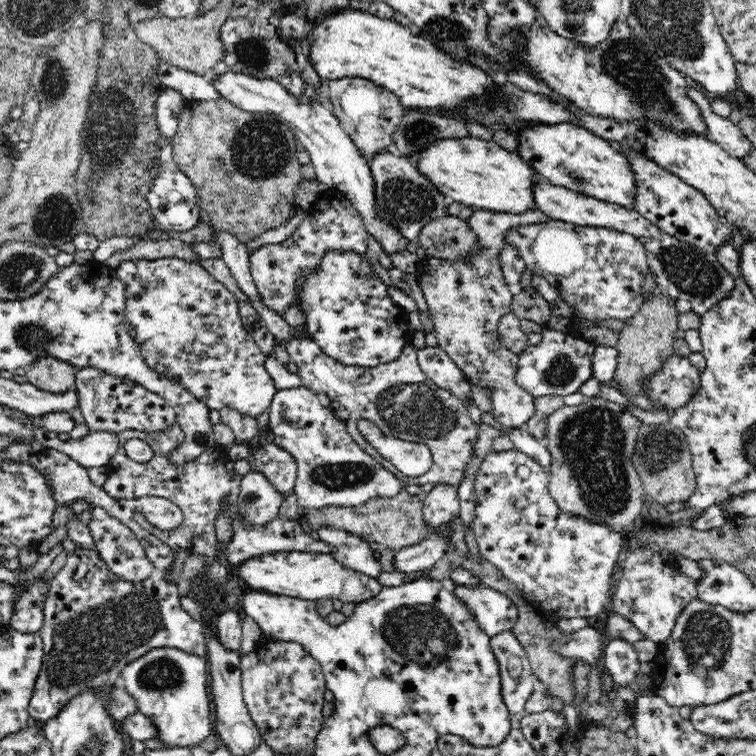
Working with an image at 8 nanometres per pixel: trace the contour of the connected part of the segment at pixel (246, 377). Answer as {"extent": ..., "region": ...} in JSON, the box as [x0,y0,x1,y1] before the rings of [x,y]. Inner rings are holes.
{"extent":[115,257,277,418],"region":[[[166,257],[160,260],[126,260],[122,262],[115,270],[116,277],[126,285],[126,310],[125,317],[127,320],[128,331],[132,335],[132,340],[138,343],[138,348],[142,353],[142,358],[148,366],[156,371],[159,375],[164,376],[174,383],[182,385],[196,399],[200,400],[210,411],[220,411],[222,408],[234,408],[242,416],[252,416],[256,418],[266,418],[273,396],[277,393],[277,388],[274,386],[273,377],[266,370],[265,360],[266,355],[260,351],[260,348],[254,343],[252,336],[246,332],[238,313],[238,300],[234,294],[222,283],[218,282],[207,272],[201,265],[192,261],[182,260],[177,257]]]}

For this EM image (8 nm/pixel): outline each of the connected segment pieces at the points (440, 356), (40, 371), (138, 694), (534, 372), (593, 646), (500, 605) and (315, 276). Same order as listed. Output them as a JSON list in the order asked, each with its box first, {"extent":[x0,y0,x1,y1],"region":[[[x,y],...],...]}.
[{"extent":[416,346,473,407],"region":[[[424,346],[416,350],[416,359],[428,378],[440,388],[449,389],[466,407],[468,400],[473,400],[471,384],[445,350],[439,346]]]},{"extent":[26,356,77,394],"region":[[[54,356],[36,357],[34,362],[26,368],[27,382],[36,385],[44,392],[60,394],[74,389],[77,370],[65,360],[58,360]]]},{"extent":[121,648,213,749],"region":[[[154,648],[147,654],[144,654],[144,656],[140,656],[137,660],[130,661],[130,664],[126,665],[127,666],[121,673],[122,678],[124,679],[126,693],[132,696],[133,700],[136,700],[137,712],[140,712],[140,714],[143,714],[144,716],[148,716],[149,719],[157,725],[158,732],[160,732],[160,735],[158,735],[157,737],[166,745],[166,749],[201,747],[202,742],[204,742],[207,736],[210,736],[210,734],[212,734],[213,724],[213,712],[212,707],[210,707],[210,697],[208,696],[209,677],[206,675],[206,658],[192,655],[188,652],[177,650],[176,648]]]},{"extent":[514,328,595,396],"region":[[[544,328],[542,339],[528,348],[519,356],[518,368],[514,377],[516,382],[532,396],[568,396],[578,389],[586,380],[593,377],[592,359],[595,344],[586,342],[580,336],[566,332]]]},{"extent":[551,627,604,665],"region":[[[587,627],[566,634],[558,643],[553,643],[551,646],[565,658],[576,658],[594,665],[600,661],[604,640],[596,628]]]},{"extent":[453,585,519,637],"region":[[[456,585],[453,595],[464,601],[466,609],[474,612],[474,619],[488,637],[510,631],[516,624],[519,611],[503,592],[484,585]]]},{"extent":[300,249,416,368],"region":[[[353,249],[326,252],[319,268],[302,284],[300,304],[308,314],[305,329],[322,352],[345,365],[374,368],[401,355],[405,344],[410,343],[416,320],[390,300],[388,287],[372,274],[362,255]]]}]

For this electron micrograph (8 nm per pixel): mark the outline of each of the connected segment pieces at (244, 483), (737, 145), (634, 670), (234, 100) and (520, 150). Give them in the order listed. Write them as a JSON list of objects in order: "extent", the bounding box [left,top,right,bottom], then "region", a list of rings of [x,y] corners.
[{"extent":[236,470,284,525],"region":[[[251,470],[240,480],[236,509],[244,523],[263,525],[278,516],[278,508],[284,499],[266,476]]]},{"extent":[688,85,753,160],"region":[[[692,85],[688,87],[688,95],[696,101],[697,107],[701,109],[706,129],[709,130],[709,140],[718,144],[731,156],[740,160],[748,159],[750,152],[753,151],[753,145],[744,136],[742,130],[728,117],[724,118],[712,111],[712,107],[710,107],[712,99],[708,98],[704,91],[698,90]]]},{"extent":[604,638,641,687],"region":[[[620,638],[615,640],[604,648],[604,664],[617,686],[630,687],[639,676],[641,663],[632,645]]]},{"extent":[209,70,409,256],"region":[[[232,70],[218,73],[215,77],[209,75],[211,86],[217,90],[222,98],[229,100],[234,106],[253,113],[268,113],[276,117],[282,124],[293,130],[295,139],[298,139],[308,151],[316,180],[326,183],[329,188],[336,188],[346,196],[346,201],[360,213],[364,227],[381,244],[382,252],[390,256],[398,250],[406,250],[409,243],[393,226],[380,220],[374,207],[374,178],[370,171],[369,160],[359,154],[358,147],[351,137],[340,125],[338,117],[330,108],[324,106],[319,100],[319,95],[308,103],[308,98],[295,96],[286,90],[277,80],[270,78],[252,78],[247,74]]]},{"extent":[517,122,637,210],"region":[[[535,122],[519,132],[517,140],[517,154],[538,172],[541,180],[629,210],[636,208],[637,176],[629,158],[618,152],[614,144],[594,135],[591,130],[570,123],[550,126]]]}]

